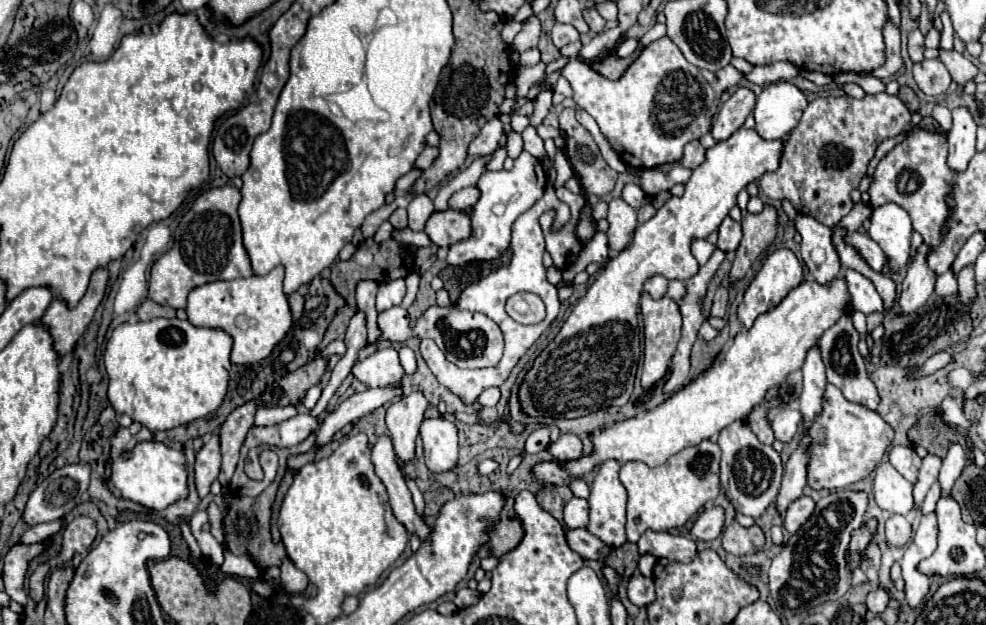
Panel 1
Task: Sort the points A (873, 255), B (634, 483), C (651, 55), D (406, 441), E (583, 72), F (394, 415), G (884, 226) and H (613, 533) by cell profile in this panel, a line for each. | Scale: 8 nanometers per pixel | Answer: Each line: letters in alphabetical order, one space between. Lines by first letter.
A
B
C E
D F
G
H

